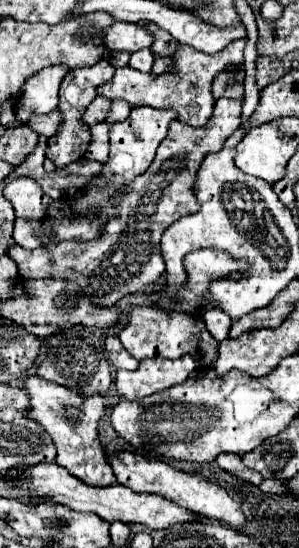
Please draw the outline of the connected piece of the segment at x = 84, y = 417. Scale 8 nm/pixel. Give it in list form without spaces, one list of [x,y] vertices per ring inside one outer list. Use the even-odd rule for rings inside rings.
[[[25,375],[23,385],[19,389],[25,391],[25,395],[29,397],[29,409],[27,409],[29,419],[37,421],[53,439],[53,445],[57,449],[57,457],[55,457],[57,465],[65,467],[71,475],[79,477],[89,485],[105,487],[109,483],[117,483],[111,465],[107,463],[105,453],[97,439],[97,425],[107,409],[109,395],[97,393],[85,397],[53,381],[45,381],[39,375]]]

